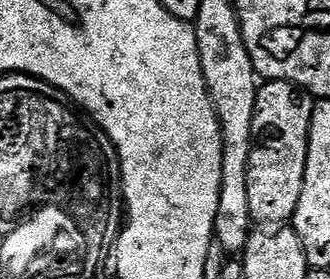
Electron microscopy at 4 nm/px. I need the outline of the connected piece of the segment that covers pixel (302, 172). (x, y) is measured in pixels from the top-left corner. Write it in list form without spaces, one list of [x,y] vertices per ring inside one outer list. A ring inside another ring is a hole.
[[[285,79],[259,84],[252,122],[252,152],[248,158],[250,217],[256,225],[288,225],[298,209],[306,177],[313,96]]]

